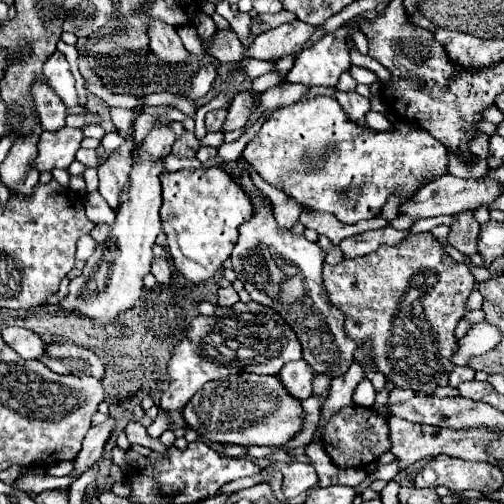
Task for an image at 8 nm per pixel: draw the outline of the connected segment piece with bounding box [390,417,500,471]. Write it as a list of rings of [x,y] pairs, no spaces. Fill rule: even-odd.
[[[390,417],[390,429],[392,429],[392,453],[398,459],[398,469],[408,469],[412,463],[420,459],[434,459],[436,455],[448,455],[448,457],[458,457],[466,461],[486,461],[494,466],[499,466],[499,461],[486,455],[486,441],[494,437],[494,433],[500,433],[500,429],[466,429],[466,431],[454,431],[454,429],[442,429],[442,427],[432,427],[432,425],[418,425],[410,423],[406,419]]]

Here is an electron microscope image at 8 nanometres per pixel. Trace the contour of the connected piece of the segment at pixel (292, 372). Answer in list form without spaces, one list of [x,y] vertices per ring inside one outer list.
[[[300,359],[286,363],[280,373],[280,381],[284,389],[298,401],[304,401],[312,395],[312,377],[314,377],[312,369],[304,365],[304,361]]]

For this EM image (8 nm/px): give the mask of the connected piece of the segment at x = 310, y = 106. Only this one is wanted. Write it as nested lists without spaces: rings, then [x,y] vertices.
[[[316,97],[278,109],[262,125],[254,141],[248,143],[244,157],[264,181],[282,189],[288,197],[296,199],[306,209],[328,211],[346,225],[378,217],[384,203],[394,193],[400,195],[400,205],[410,201],[420,187],[448,173],[446,147],[424,129],[416,129],[410,123],[396,123],[392,131],[374,131],[368,125],[356,125],[334,97]]]

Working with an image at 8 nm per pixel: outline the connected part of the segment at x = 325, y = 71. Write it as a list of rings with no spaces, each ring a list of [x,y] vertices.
[[[324,35],[314,47],[310,49],[304,49],[298,57],[296,57],[296,63],[292,67],[292,71],[288,73],[288,83],[302,83],[302,85],[308,85],[308,87],[336,87],[340,75],[344,71],[348,71],[352,67],[350,63],[350,51],[348,47],[338,41],[334,35]]]

